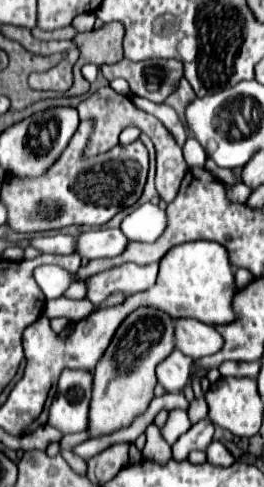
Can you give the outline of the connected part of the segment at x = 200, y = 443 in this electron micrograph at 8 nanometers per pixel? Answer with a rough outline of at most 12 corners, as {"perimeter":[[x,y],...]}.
{"perimeter":[[207,419],[195,423],[173,445],[173,459],[185,461],[189,451],[205,451],[215,427]]}

